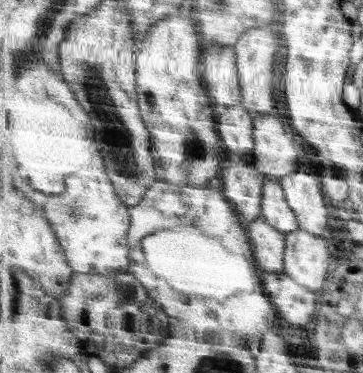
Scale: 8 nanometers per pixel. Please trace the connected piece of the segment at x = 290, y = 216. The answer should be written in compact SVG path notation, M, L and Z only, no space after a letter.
M269 179L265 183L263 217L270 222L270 225L287 235L301 230L299 217L286 201L284 187L277 179Z

